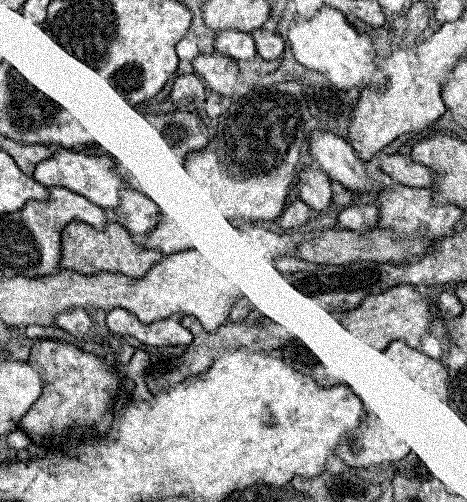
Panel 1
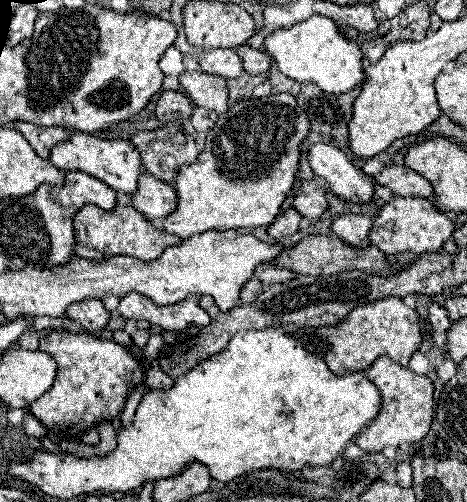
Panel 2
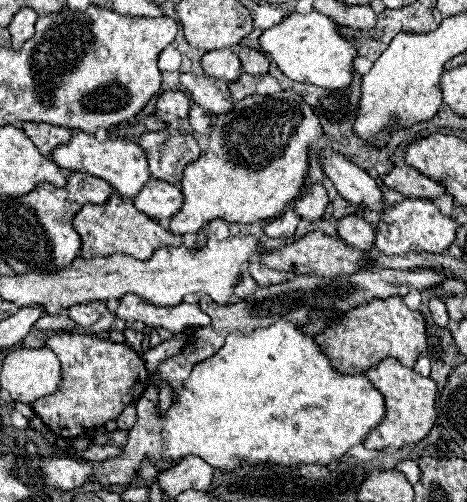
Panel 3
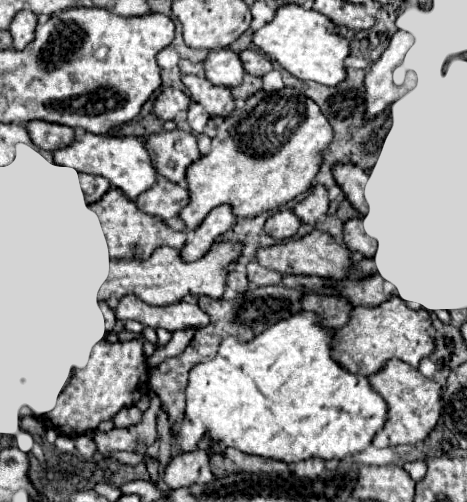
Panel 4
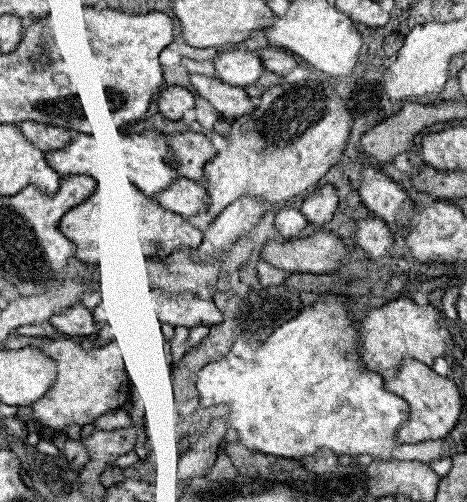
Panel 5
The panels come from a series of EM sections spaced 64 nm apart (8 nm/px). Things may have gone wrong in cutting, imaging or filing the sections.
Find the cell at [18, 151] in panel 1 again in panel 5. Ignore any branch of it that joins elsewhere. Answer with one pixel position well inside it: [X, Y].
[45, 136]

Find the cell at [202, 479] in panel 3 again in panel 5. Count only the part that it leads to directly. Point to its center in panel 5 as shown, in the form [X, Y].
[198, 461]

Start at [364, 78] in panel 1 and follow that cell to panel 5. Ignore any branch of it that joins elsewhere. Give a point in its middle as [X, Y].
[328, 40]

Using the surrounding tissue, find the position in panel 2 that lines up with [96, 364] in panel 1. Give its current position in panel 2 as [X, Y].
[108, 350]

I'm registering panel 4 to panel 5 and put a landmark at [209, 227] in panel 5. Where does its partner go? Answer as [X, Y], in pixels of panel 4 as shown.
[193, 229]

